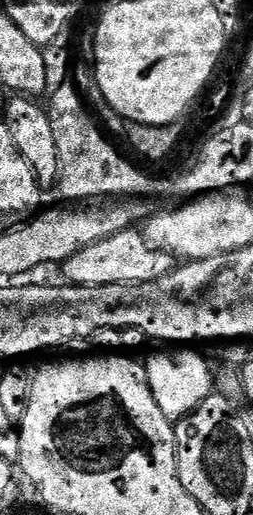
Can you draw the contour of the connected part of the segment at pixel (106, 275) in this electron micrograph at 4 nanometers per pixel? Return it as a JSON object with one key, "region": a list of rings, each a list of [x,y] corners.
{"region":[[[133,229],[114,233],[106,241],[98,241],[70,257],[62,265],[62,271],[69,284],[74,287],[101,287],[102,285],[122,285],[123,283],[149,283],[158,281],[174,269],[173,256],[160,251],[148,242],[139,230]]]}

